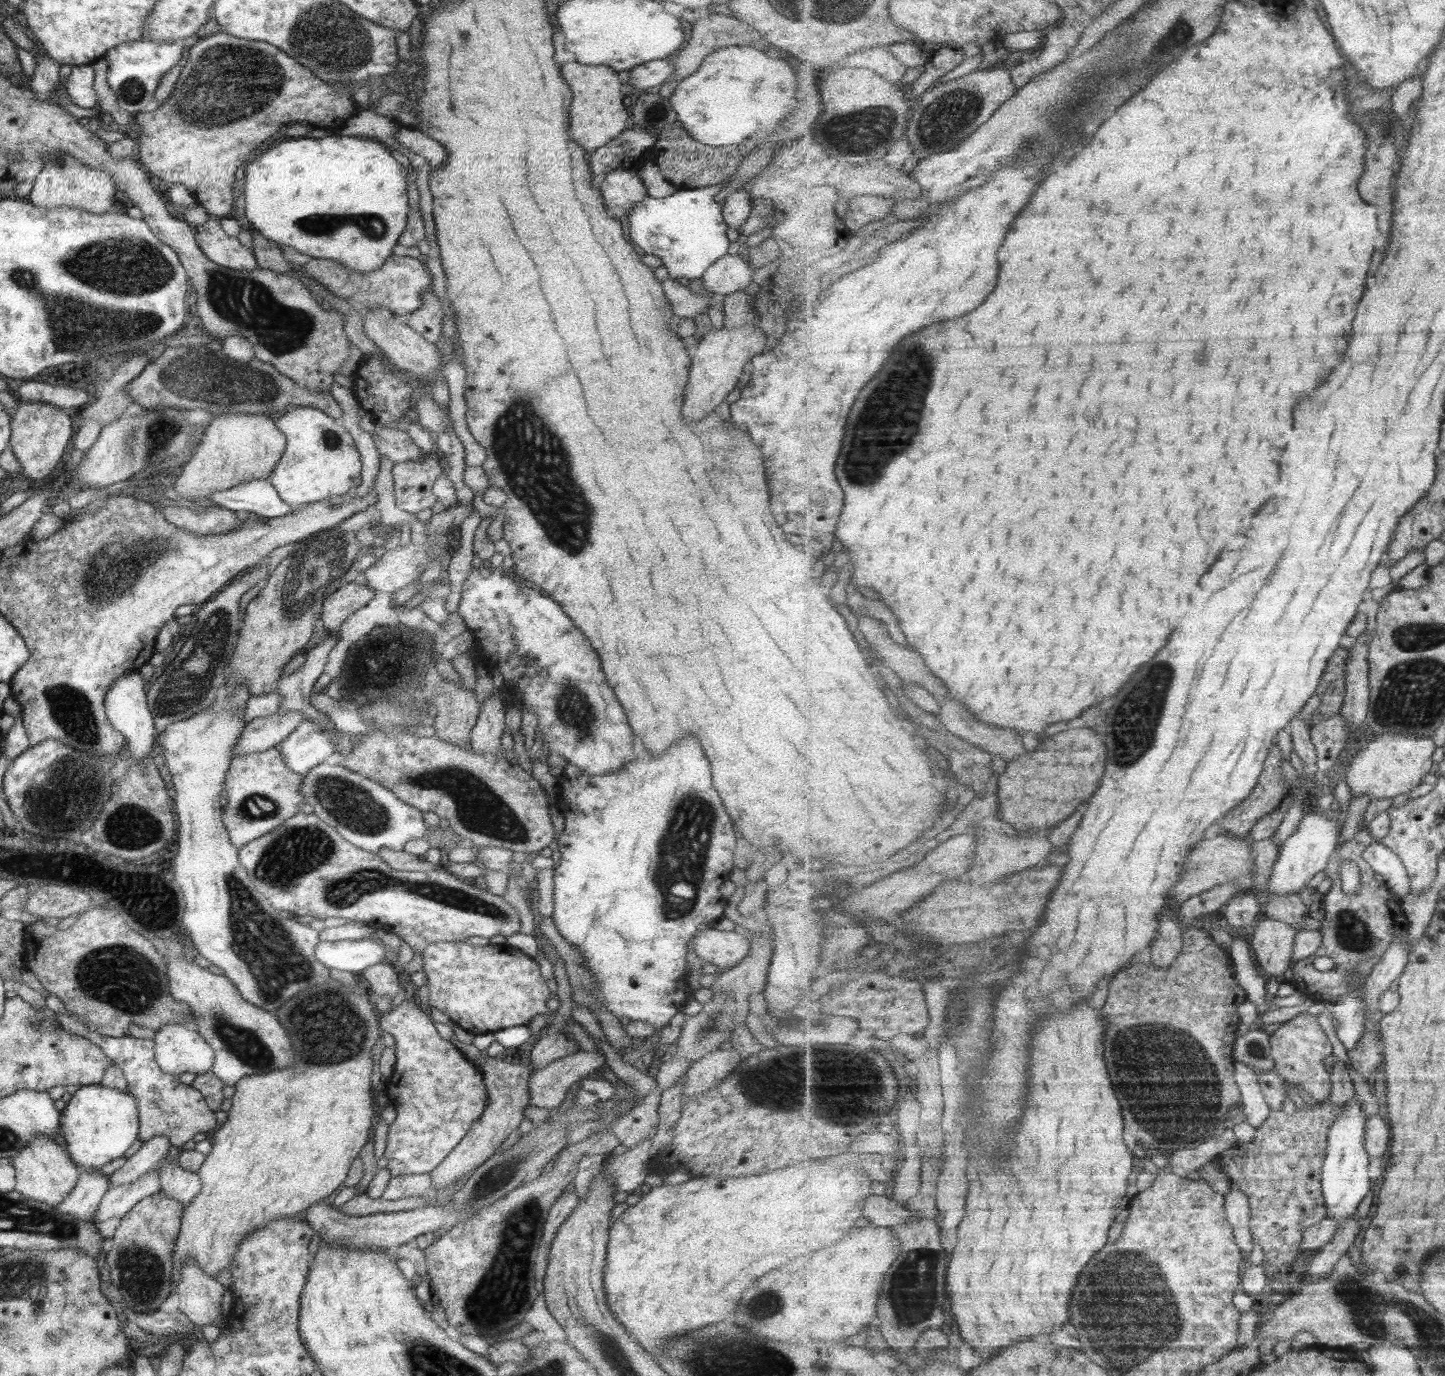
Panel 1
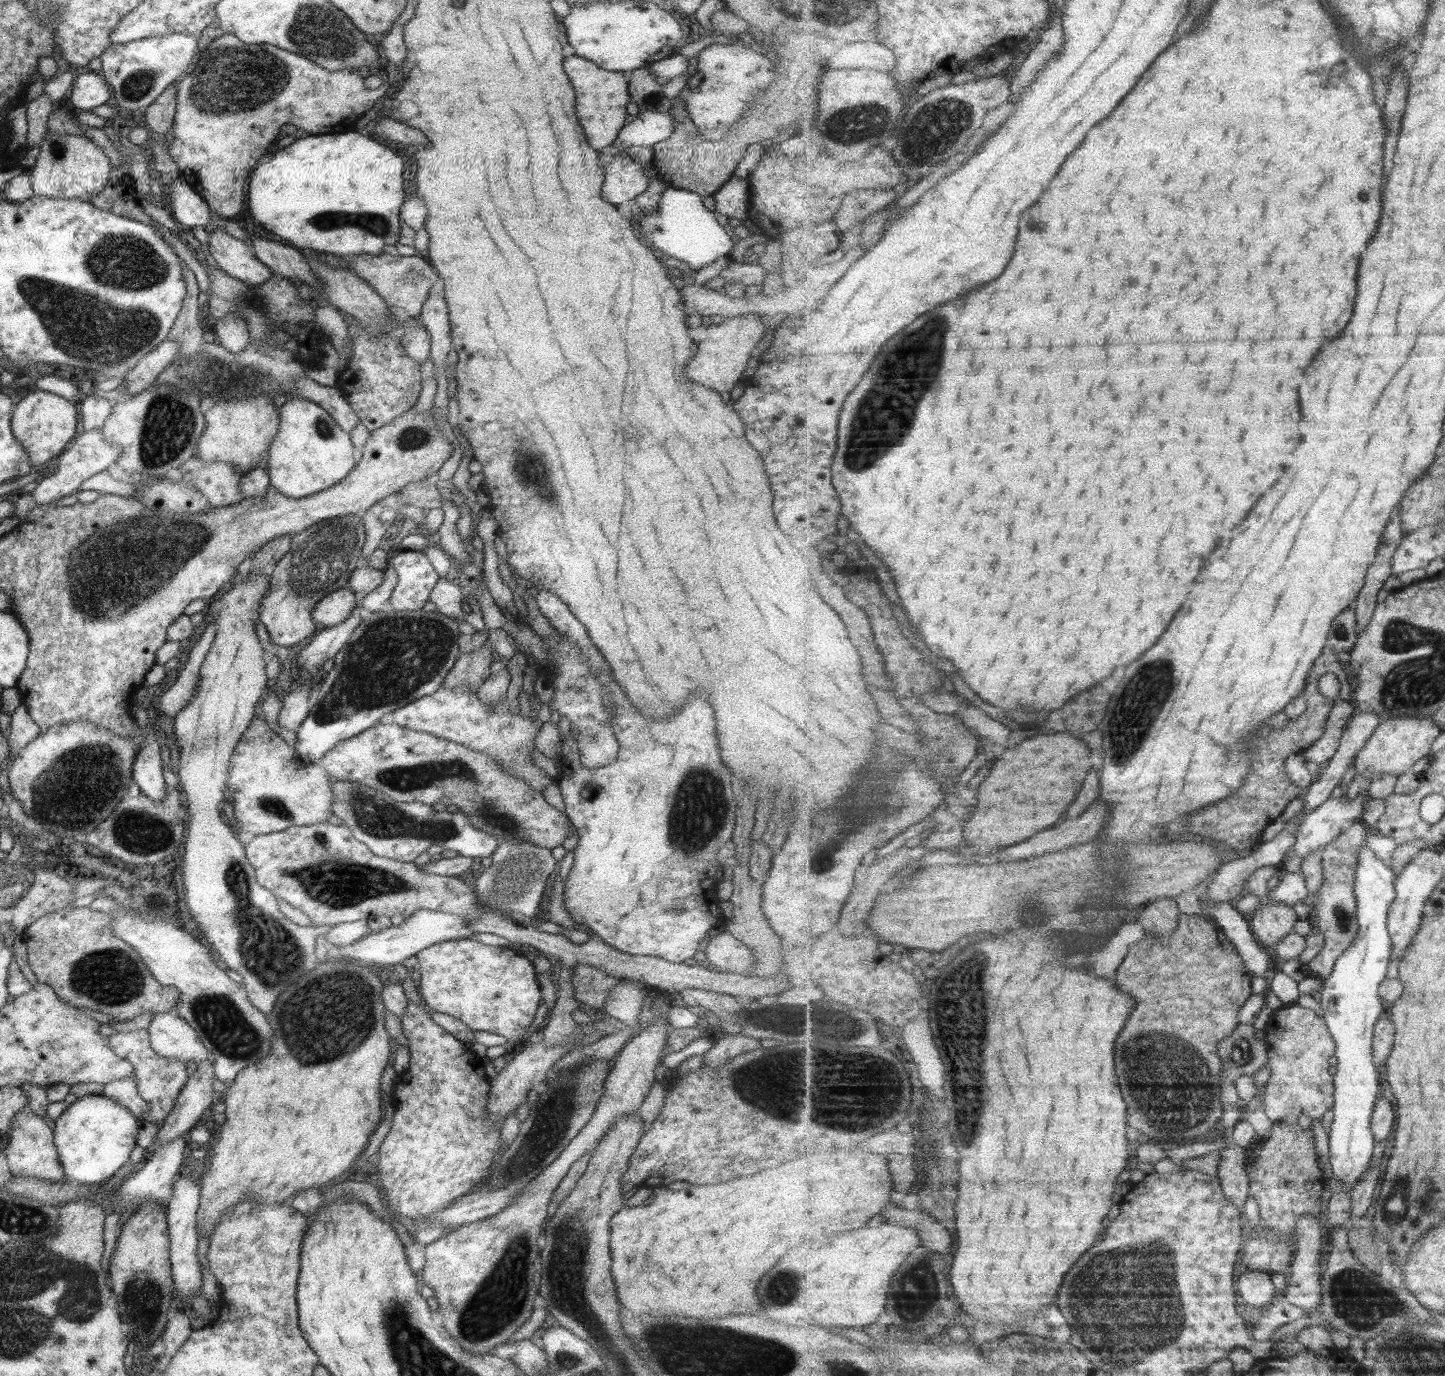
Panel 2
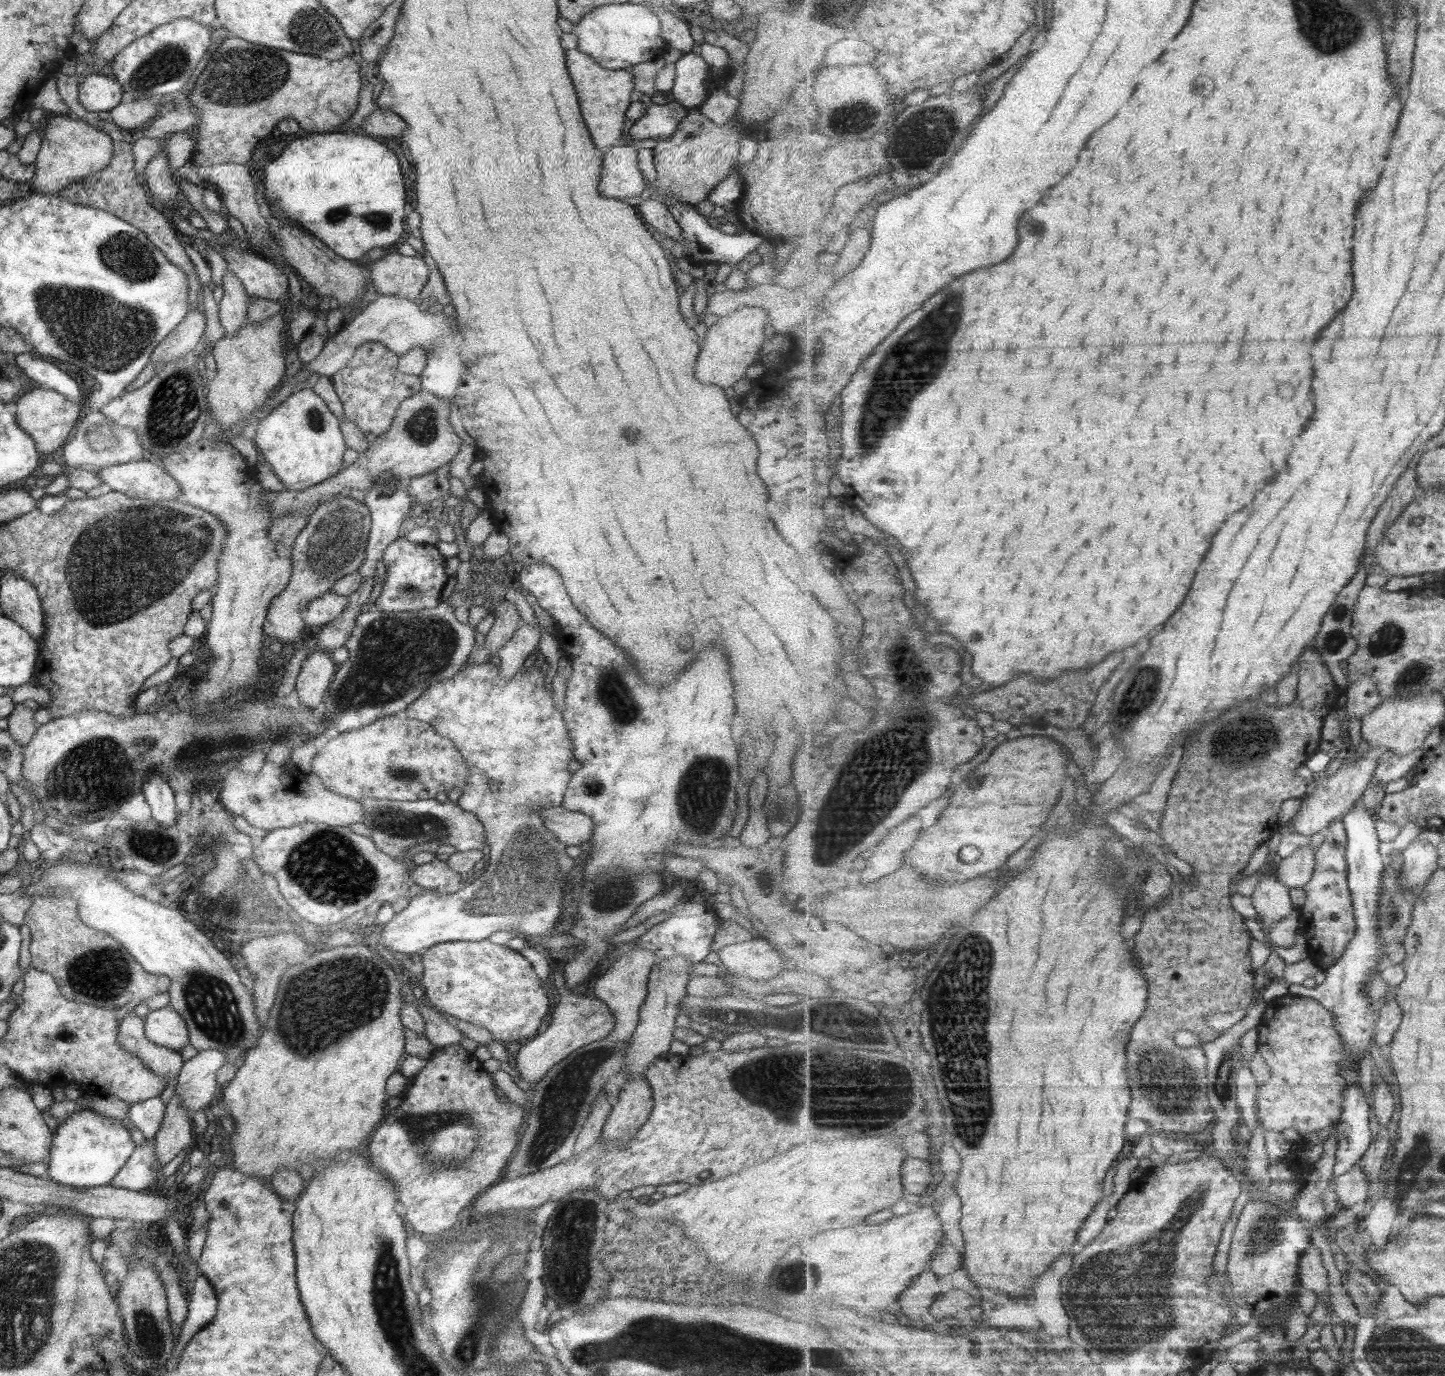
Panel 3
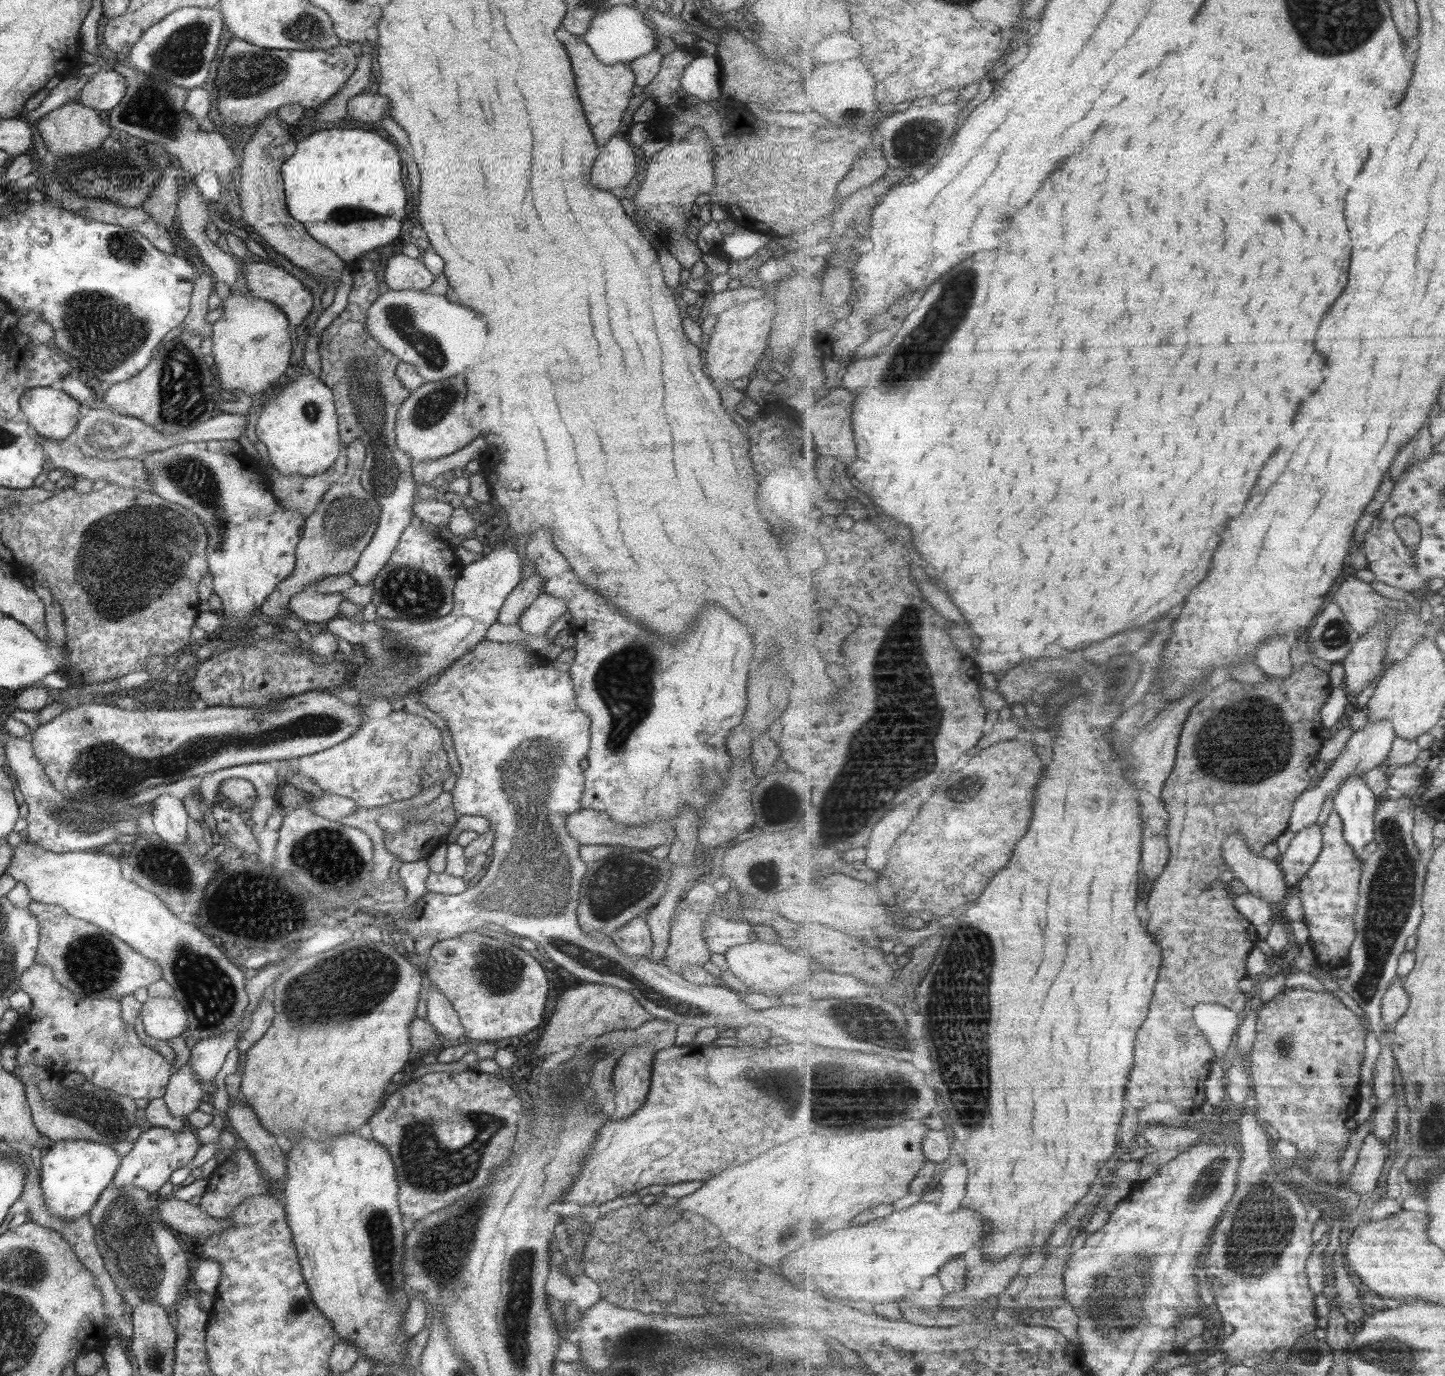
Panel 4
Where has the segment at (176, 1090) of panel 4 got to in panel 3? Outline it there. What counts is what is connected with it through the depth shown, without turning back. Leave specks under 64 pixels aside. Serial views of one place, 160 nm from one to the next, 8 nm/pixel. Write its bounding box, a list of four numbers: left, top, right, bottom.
[154,1096,191,1167]

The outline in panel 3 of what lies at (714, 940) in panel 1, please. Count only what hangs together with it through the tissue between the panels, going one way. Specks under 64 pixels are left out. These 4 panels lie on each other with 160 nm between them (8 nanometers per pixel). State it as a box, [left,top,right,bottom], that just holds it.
[717,935,783,981]

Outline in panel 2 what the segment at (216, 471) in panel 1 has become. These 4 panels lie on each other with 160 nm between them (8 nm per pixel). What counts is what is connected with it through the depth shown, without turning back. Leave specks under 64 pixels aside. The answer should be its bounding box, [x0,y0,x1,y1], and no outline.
[194,394,279,475]

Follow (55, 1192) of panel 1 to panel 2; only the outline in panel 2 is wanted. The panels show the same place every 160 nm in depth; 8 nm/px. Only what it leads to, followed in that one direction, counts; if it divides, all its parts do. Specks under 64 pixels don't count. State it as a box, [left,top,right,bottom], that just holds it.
[3,1109,66,1184]

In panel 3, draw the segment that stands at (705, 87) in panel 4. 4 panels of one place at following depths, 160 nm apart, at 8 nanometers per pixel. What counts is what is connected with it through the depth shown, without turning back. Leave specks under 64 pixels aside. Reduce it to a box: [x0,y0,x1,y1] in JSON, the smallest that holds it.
[672,53,708,107]

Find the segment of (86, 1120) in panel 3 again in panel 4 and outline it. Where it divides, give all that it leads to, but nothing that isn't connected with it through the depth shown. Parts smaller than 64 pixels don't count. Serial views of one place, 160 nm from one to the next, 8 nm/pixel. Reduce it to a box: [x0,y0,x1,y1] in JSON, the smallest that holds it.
[40,1139,120,1222]

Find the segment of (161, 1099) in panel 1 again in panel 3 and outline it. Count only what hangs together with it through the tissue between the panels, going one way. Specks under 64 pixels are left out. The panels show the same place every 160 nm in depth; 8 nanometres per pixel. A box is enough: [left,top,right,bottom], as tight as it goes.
[116,1013,184,1084]

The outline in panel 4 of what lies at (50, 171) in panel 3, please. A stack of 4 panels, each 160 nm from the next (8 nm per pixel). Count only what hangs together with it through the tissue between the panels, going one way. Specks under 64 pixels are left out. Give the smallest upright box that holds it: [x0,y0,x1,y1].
[37,100,109,158]

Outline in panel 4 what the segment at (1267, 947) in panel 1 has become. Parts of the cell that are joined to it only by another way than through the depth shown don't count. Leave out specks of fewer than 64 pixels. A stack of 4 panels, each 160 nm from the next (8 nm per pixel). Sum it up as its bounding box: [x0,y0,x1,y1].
[1223,832,1289,904]

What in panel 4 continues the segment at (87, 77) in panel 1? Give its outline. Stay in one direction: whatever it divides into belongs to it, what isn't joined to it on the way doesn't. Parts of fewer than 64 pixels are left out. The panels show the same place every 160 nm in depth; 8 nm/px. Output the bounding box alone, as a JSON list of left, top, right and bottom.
[77,70,126,111]

